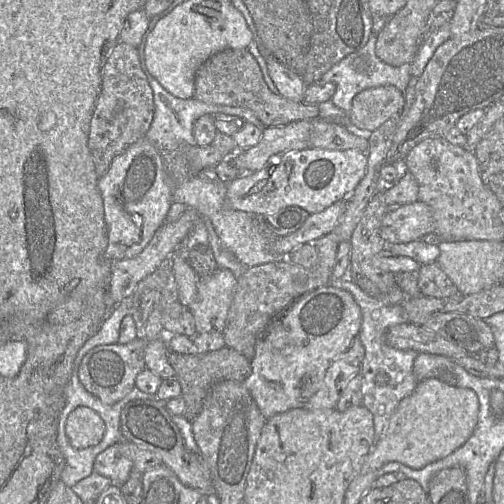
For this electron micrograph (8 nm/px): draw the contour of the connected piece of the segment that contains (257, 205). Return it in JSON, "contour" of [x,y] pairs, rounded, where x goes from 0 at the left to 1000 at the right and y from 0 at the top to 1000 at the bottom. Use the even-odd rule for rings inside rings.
{"contour":[[[613,292],[601,298],[579,298],[542,315],[524,333],[500,343],[486,343],[450,365],[448,397],[464,417],[502,427],[544,425],[573,411],[591,409],[613,425],[637,421],[665,401],[688,395],[722,351],[728,333],[728,302],[708,296],[653,298]]]}

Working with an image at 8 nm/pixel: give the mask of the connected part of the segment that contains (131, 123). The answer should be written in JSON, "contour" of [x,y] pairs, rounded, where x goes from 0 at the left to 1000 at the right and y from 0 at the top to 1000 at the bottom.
{"contour":[[[236,81],[202,133],[200,179],[179,240],[175,294],[194,353],[214,341],[230,310],[290,272],[304,230],[304,181],[280,135],[274,95]]]}

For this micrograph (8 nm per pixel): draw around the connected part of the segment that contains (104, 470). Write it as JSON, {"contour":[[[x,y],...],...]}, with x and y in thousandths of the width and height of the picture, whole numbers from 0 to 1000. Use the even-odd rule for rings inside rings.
{"contour":[[[246,873],[196,899],[187,919],[187,935],[238,964],[256,950],[264,931],[258,889]]]}

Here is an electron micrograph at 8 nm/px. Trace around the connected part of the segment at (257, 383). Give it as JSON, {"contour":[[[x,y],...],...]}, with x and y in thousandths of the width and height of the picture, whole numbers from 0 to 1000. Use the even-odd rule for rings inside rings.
{"contour":[[[647,565],[593,589],[567,613],[567,617],[556,629],[544,633],[532,663],[522,673],[512,671],[506,687],[506,702],[496,714],[498,738],[494,746],[482,756],[484,766],[494,774],[520,823],[532,831],[548,821],[562,819],[583,810],[611,813],[663,812],[690,756],[706,742],[712,742],[716,734],[716,724],[724,704],[724,692],[714,675],[716,643],[716,613],[702,595],[700,587],[692,579],[665,571],[657,565]]]}

